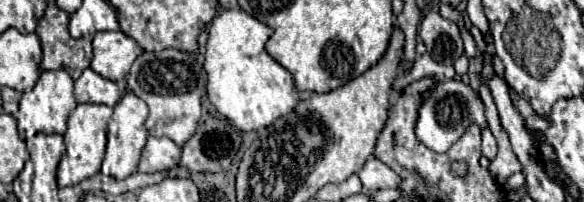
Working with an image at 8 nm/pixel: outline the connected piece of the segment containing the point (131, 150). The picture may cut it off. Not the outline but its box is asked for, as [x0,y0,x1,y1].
[102,92,148,180]

